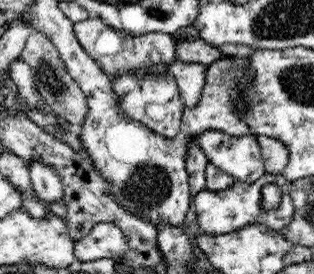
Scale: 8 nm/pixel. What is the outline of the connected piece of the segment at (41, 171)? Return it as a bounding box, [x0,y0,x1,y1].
[28,159,65,203]

